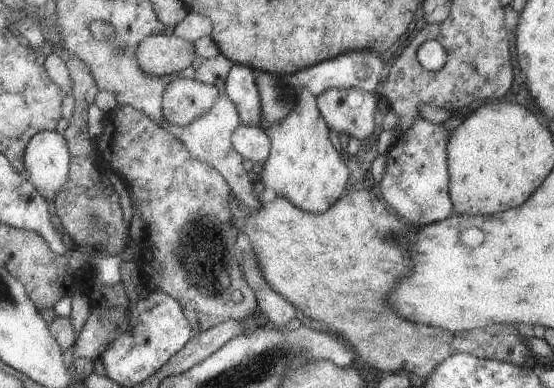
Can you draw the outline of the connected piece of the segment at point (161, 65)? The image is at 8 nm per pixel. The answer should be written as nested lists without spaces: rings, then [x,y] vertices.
[[[162,33],[143,40],[137,51],[139,64],[151,76],[174,76],[197,58],[192,41]]]

